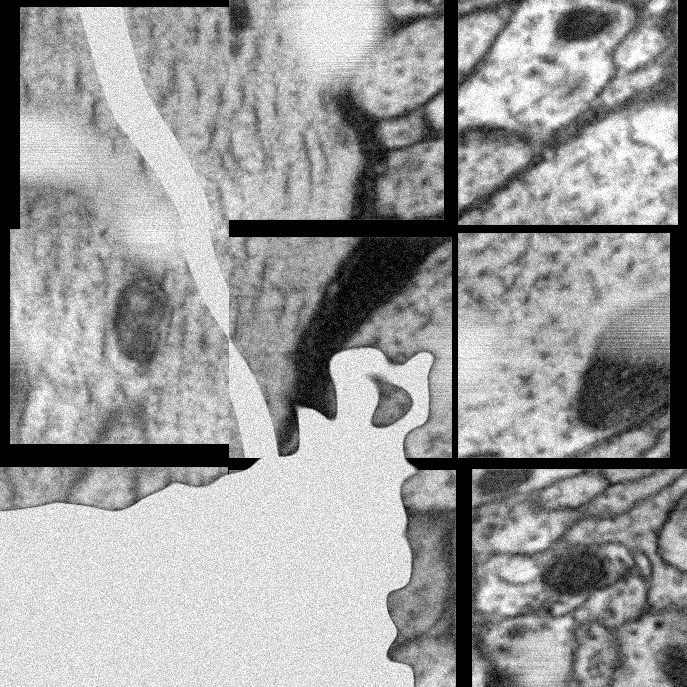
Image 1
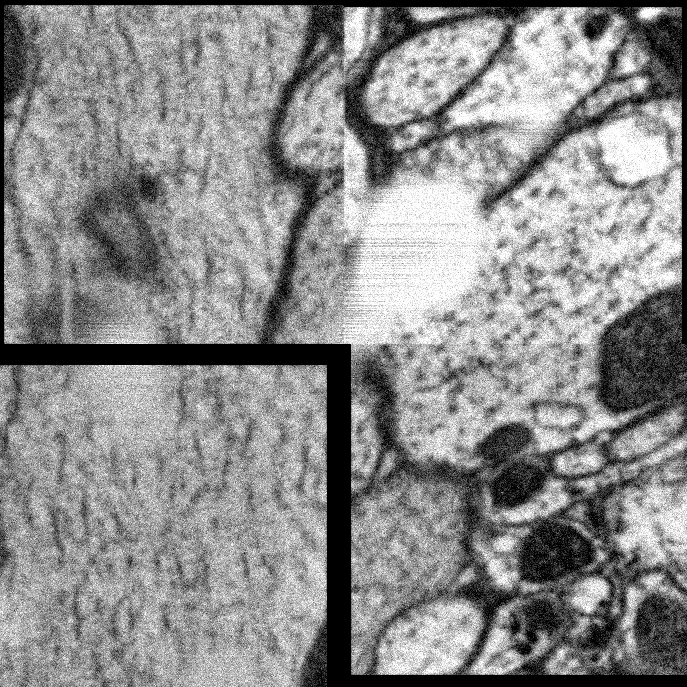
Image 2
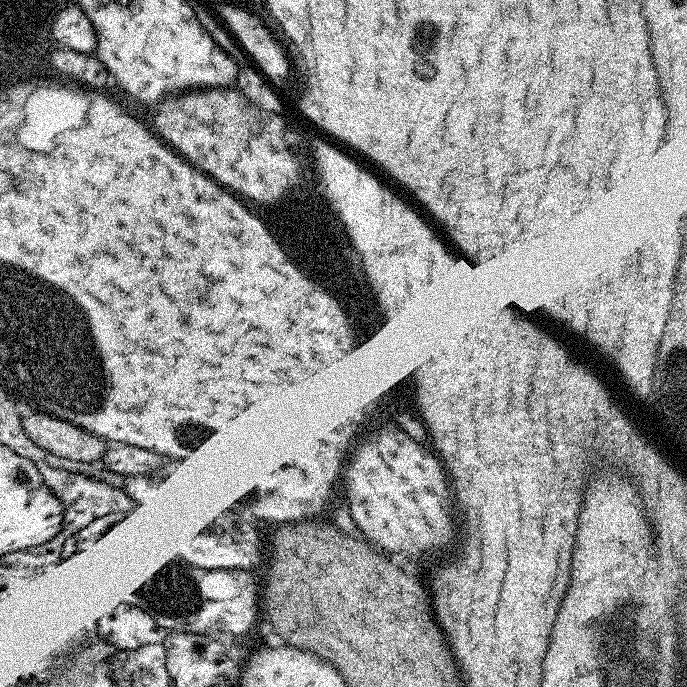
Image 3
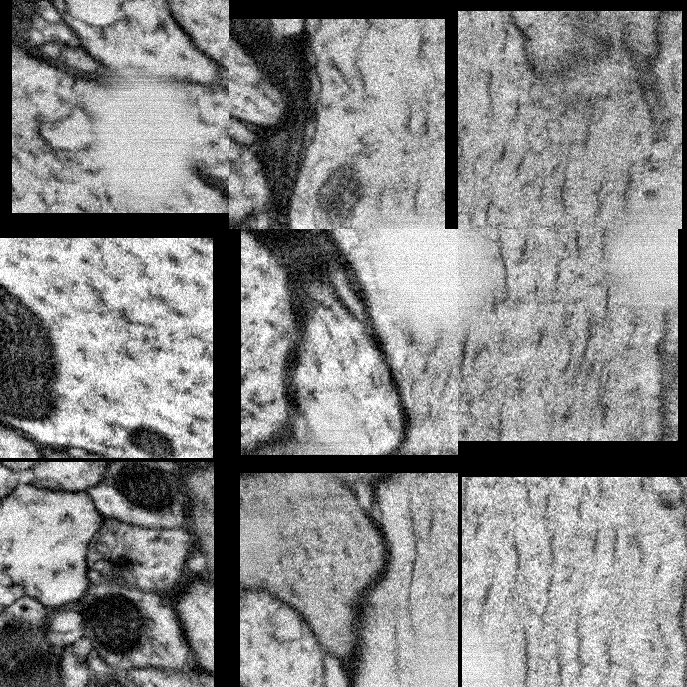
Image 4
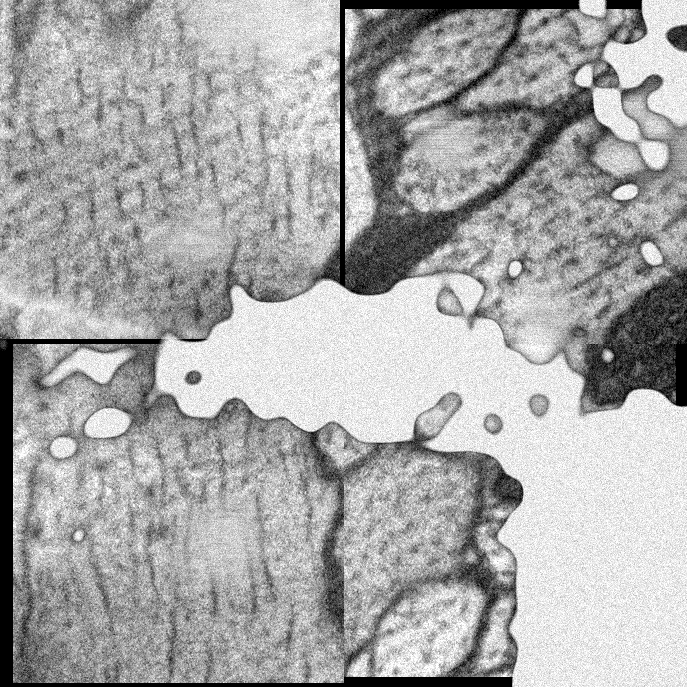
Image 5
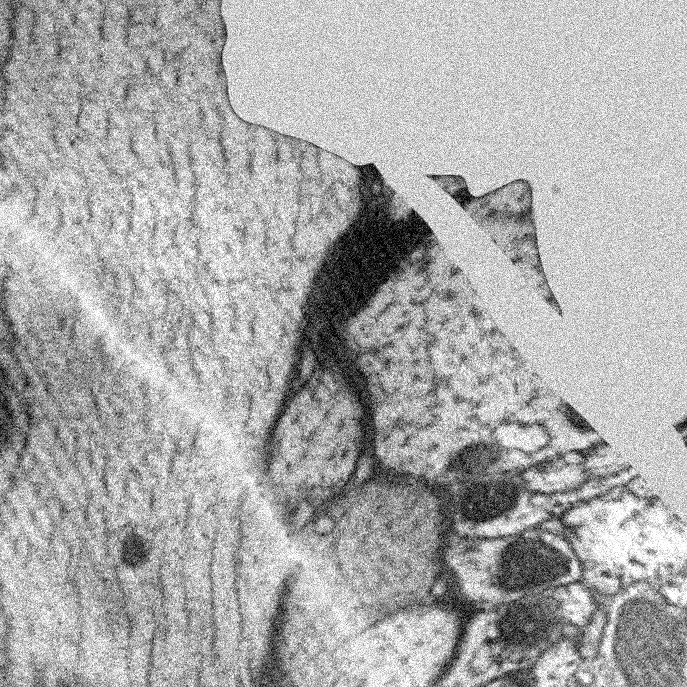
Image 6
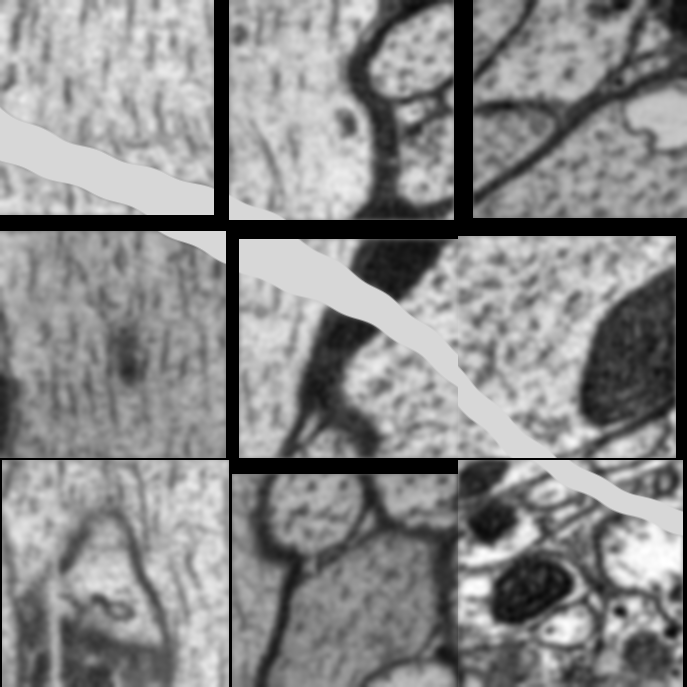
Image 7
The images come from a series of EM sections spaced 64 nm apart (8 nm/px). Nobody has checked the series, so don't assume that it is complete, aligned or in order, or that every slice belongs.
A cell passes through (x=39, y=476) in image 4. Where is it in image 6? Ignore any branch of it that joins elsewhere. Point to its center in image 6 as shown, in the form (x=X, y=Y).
(x=552, y=477)

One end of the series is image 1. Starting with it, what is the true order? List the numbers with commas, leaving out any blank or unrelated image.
1, 3, 7, 2, 6, 5, 4

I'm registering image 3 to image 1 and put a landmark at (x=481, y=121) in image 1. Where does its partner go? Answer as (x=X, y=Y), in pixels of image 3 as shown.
(x=200, y=84)

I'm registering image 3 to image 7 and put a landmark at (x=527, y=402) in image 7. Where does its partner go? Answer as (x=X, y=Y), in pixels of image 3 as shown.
(x=153, y=384)

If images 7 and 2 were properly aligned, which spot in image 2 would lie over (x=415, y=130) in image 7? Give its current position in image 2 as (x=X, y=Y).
(x=407, y=159)

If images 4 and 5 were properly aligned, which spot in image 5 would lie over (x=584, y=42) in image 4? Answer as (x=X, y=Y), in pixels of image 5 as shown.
(x=82, y=22)

